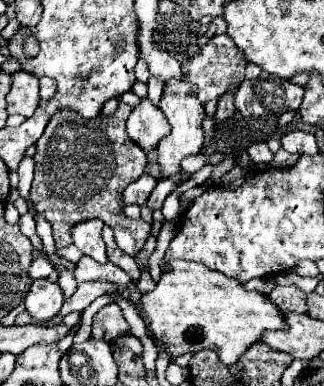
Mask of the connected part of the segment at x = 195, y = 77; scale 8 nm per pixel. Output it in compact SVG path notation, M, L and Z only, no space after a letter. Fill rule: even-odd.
M220 34L220 36L214 36L212 42L202 48L200 54L190 58L184 64L182 72L186 72L188 82L192 82L192 84L198 86L198 100L202 104L206 104L210 100L220 98L224 92L228 92L232 88L238 88L242 84L242 80L244 80L246 64L248 64L248 60L246 60L244 52L236 50L234 40L228 34Z

